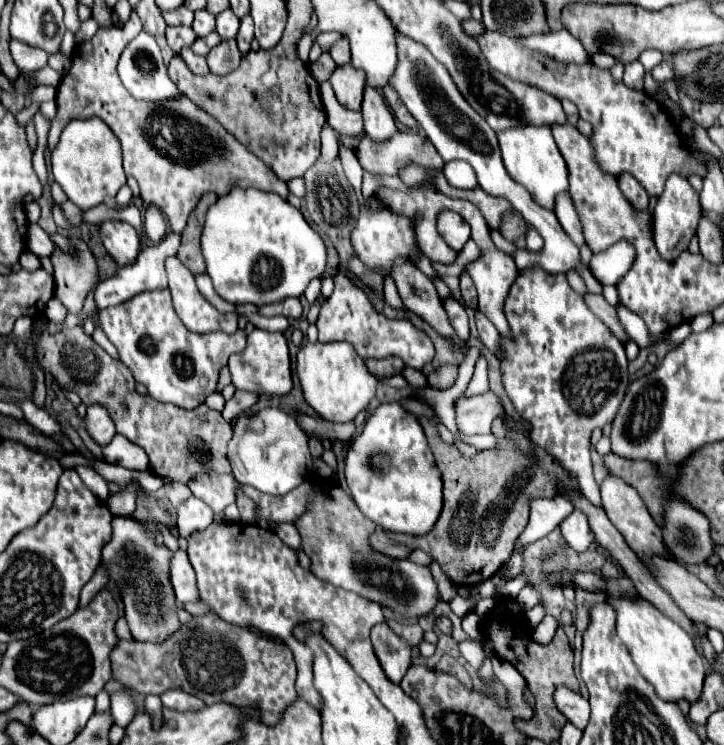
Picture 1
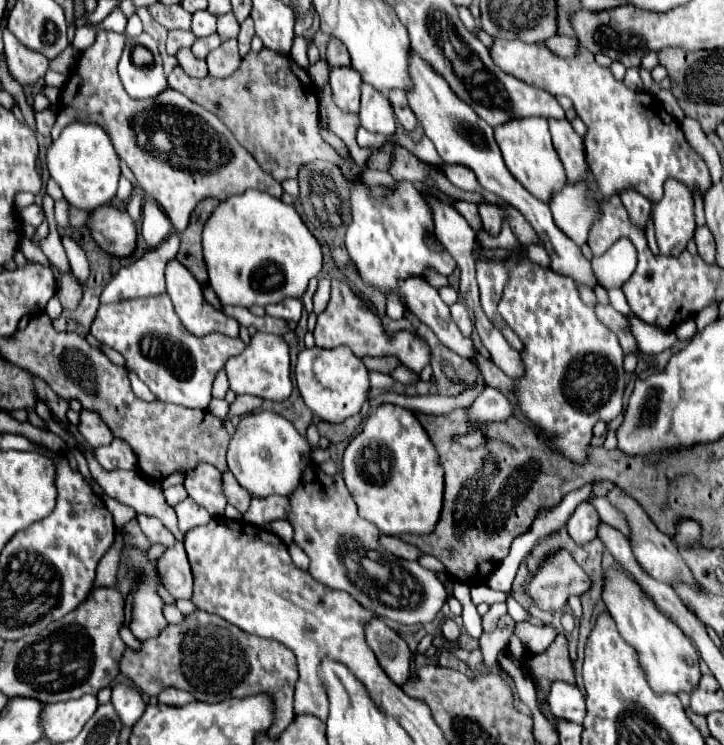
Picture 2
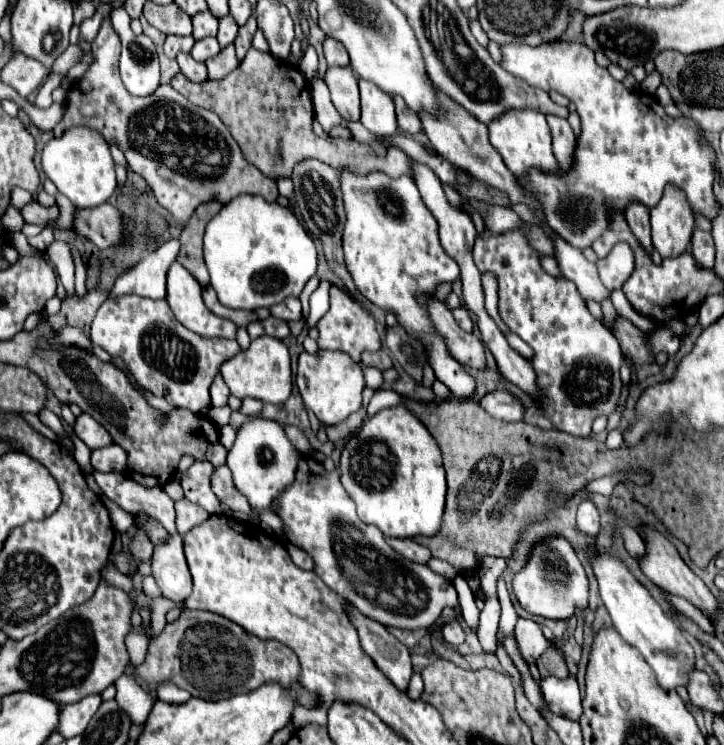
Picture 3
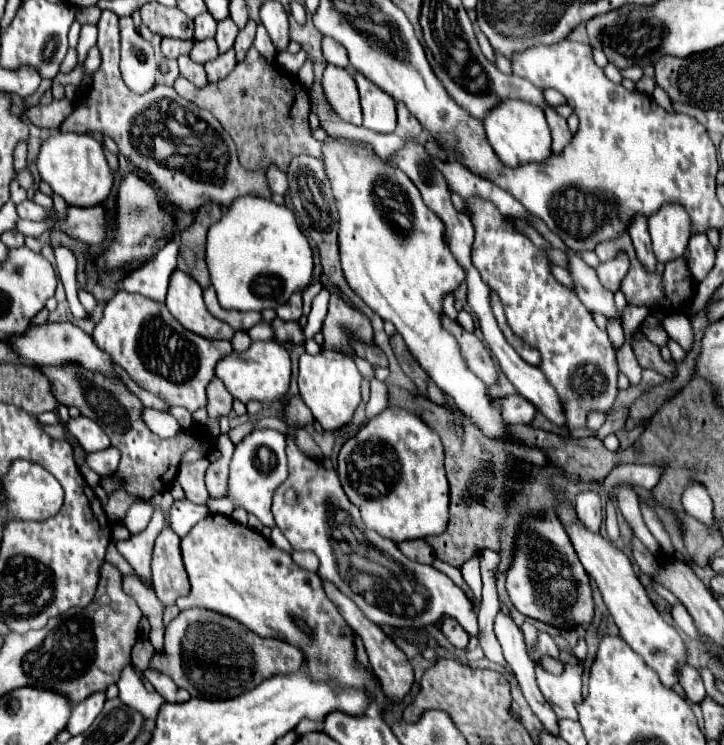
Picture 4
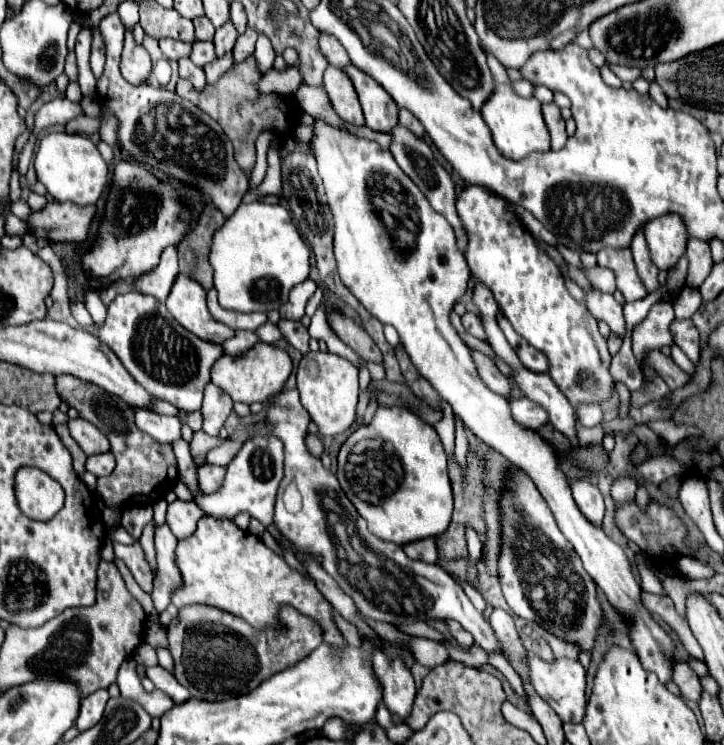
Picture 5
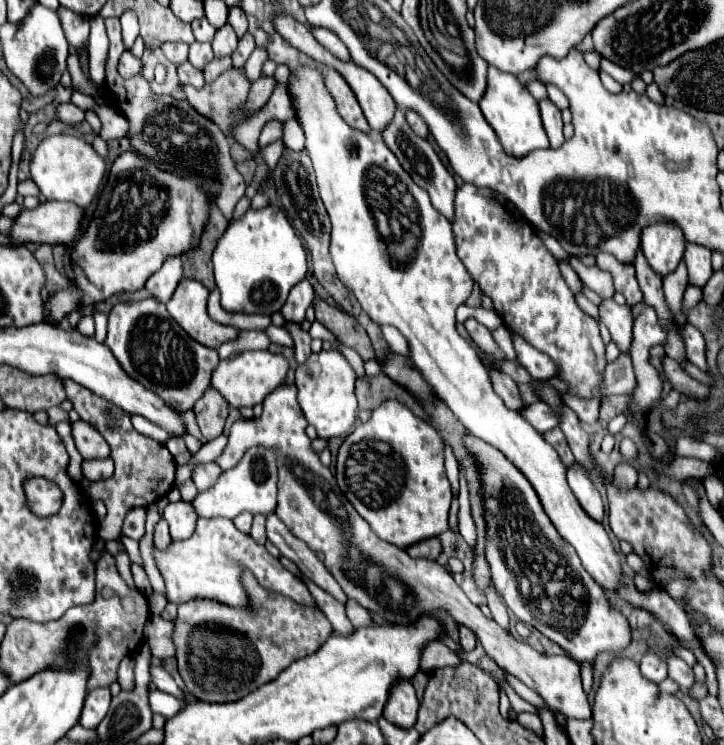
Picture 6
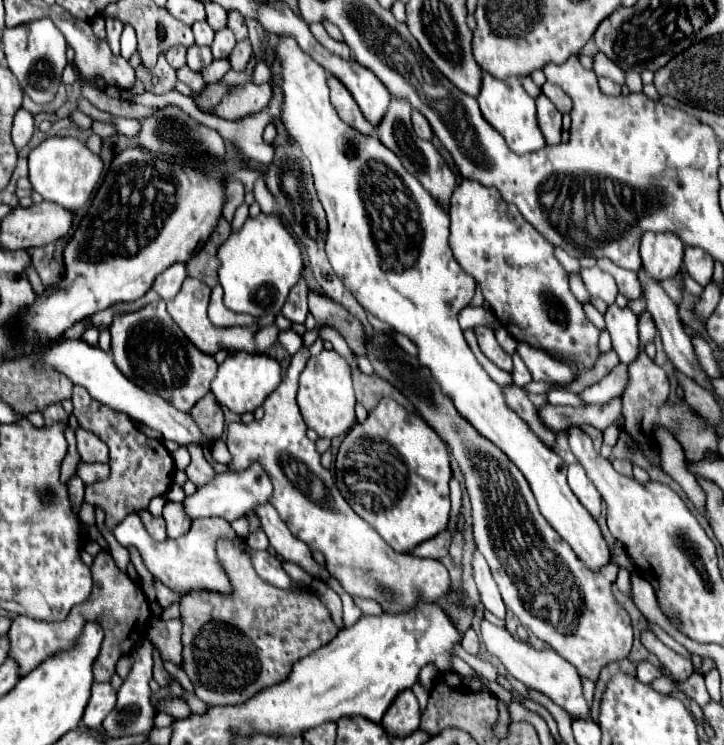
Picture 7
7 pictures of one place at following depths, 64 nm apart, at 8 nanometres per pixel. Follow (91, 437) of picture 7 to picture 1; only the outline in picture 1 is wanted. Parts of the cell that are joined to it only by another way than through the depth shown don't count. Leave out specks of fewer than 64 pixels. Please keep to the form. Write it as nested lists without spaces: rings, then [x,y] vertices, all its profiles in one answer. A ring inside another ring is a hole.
[[[90,404],[88,406],[88,410],[86,410],[86,428],[88,428],[90,436],[102,446],[106,446],[116,434],[112,418],[108,416],[108,410],[102,404]]]

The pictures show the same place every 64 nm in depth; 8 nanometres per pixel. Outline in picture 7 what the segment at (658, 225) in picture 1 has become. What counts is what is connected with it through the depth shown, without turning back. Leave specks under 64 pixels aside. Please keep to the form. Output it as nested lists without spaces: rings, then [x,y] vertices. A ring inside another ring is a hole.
[[[646,232],[642,236],[642,266],[656,280],[674,276],[682,266],[682,254],[684,242],[674,232]]]

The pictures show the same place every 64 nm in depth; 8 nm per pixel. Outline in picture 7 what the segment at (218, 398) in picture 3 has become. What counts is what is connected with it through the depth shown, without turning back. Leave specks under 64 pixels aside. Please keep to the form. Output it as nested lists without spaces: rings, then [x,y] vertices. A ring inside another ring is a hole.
[[[208,392],[208,396],[200,398],[194,404],[194,408],[190,410],[190,416],[196,420],[196,426],[204,430],[206,436],[222,436],[224,412],[212,392]]]

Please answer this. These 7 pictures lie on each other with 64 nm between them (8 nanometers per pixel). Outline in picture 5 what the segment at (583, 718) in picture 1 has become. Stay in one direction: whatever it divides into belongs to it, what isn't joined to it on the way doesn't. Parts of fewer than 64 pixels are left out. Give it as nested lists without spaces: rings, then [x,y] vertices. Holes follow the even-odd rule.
[[[528,652],[528,662],[530,662],[530,680],[536,692],[554,708],[560,720],[562,722],[582,722],[584,706],[586,706],[584,666],[578,660],[568,660],[568,658],[556,658],[554,662],[544,662],[536,654],[530,654],[530,652]]]

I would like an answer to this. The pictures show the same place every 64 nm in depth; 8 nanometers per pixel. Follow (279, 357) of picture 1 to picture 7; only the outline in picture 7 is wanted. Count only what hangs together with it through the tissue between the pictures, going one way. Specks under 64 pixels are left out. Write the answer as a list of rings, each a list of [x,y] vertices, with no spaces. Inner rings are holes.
[[[232,352],[216,372],[216,378],[212,380],[212,392],[216,400],[230,408],[236,414],[254,412],[258,406],[262,406],[264,398],[280,384],[282,380],[282,368],[280,362],[266,356],[266,354],[248,354],[248,352]]]

